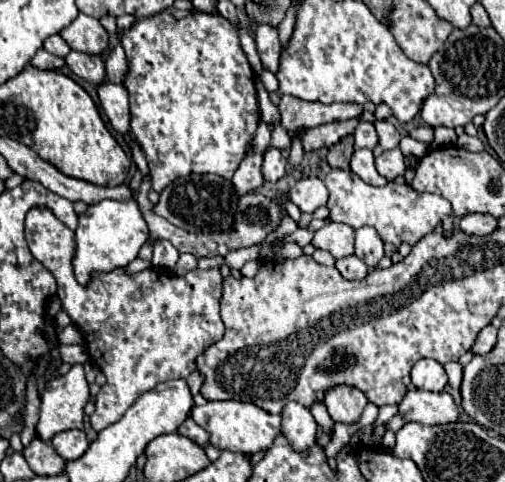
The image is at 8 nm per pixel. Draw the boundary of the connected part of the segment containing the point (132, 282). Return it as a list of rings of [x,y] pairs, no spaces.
[[[35,207],[25,219],[25,239],[33,257],[47,267],[57,279],[57,295],[63,311],[71,317],[85,335],[85,349],[91,363],[105,375],[105,385],[97,393],[95,411],[91,413],[91,427],[99,433],[111,423],[117,423],[125,411],[137,401],[139,395],[151,391],[157,383],[167,379],[185,379],[195,369],[195,359],[223,337],[223,321],[219,313],[219,299],[223,295],[223,277],[219,269],[191,269],[185,275],[169,275],[157,269],[143,269],[139,273],[127,273],[119,267],[109,273],[91,275],[87,285],[81,285],[73,273],[75,259],[75,233],[63,225],[49,209]]]

